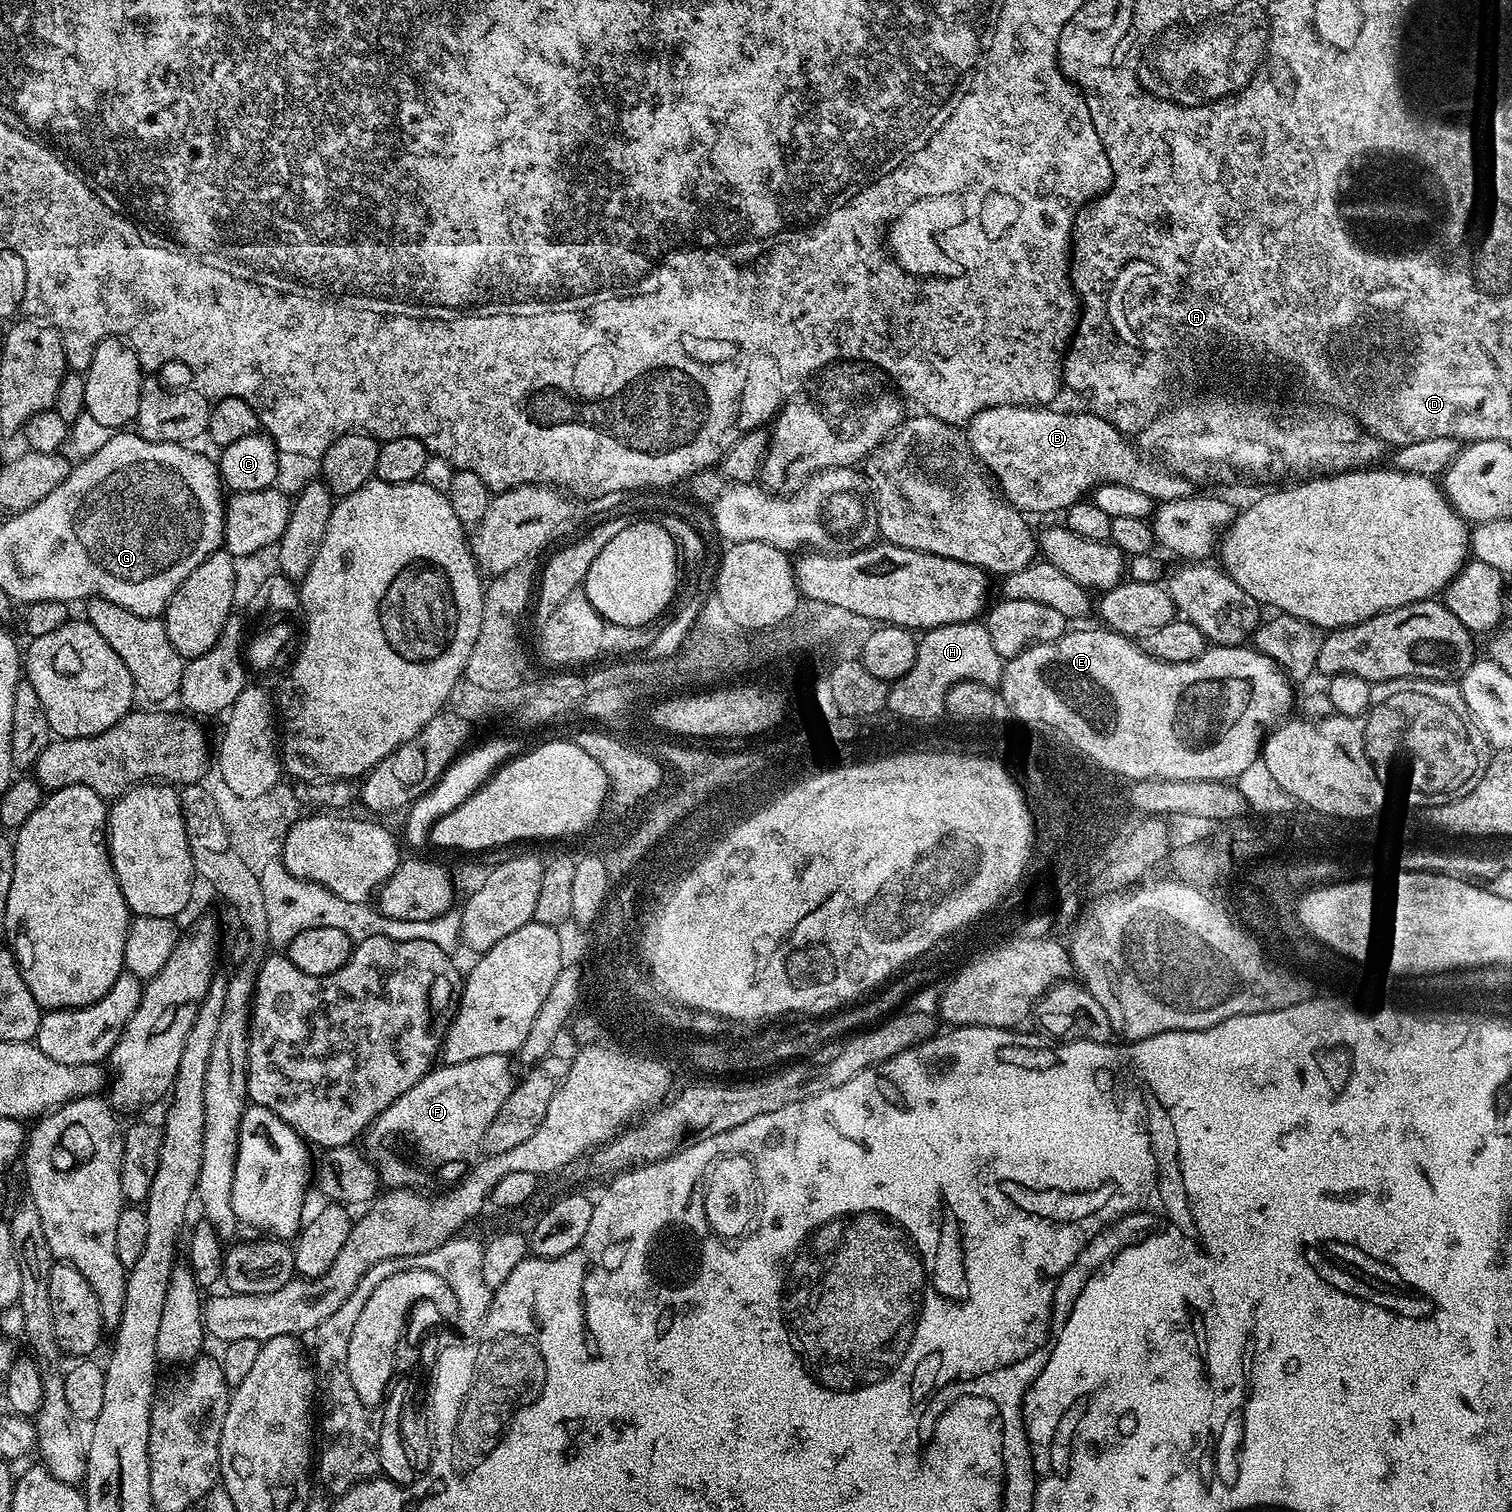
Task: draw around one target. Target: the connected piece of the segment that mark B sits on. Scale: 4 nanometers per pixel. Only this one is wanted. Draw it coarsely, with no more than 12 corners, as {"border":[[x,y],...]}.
{"border":[[982,410],[981,465],[1023,514],[1102,484],[1155,502],[1192,480],[1088,410]]}

